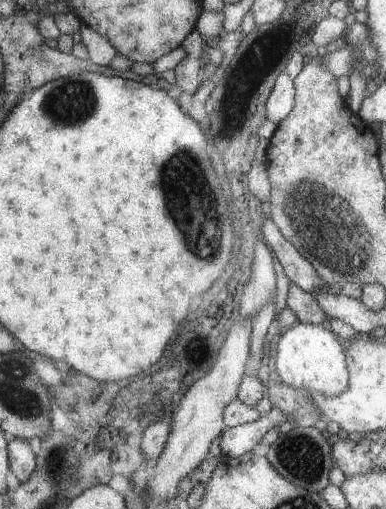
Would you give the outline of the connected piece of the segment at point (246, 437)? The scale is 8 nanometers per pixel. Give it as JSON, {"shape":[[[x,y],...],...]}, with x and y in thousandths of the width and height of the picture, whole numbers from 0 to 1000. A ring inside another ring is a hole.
{"shape":[[[702,800],[699,809],[676,813],[666,827],[585,839],[570,851],[567,880],[575,898],[617,898],[622,892],[650,886],[650,880],[676,866],[681,855],[718,831],[746,823],[718,800]]]}

